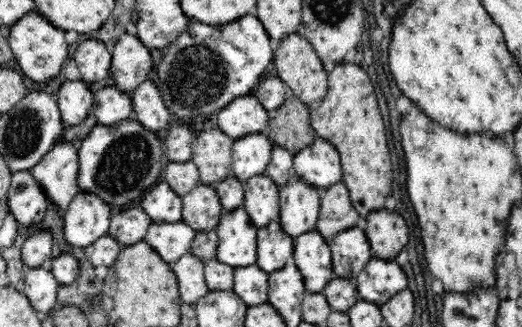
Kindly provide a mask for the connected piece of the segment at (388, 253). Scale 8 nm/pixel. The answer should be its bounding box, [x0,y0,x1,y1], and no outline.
[364,209,408,260]

